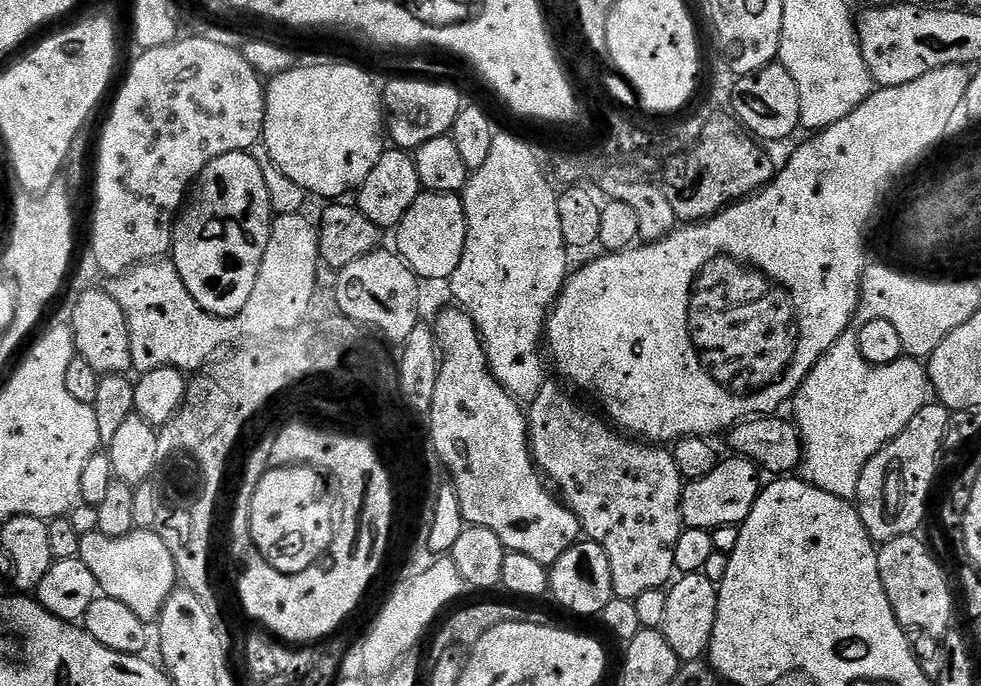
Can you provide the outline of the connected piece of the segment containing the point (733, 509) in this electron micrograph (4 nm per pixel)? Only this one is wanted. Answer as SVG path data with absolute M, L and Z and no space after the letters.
M729 455L729 460L721 459L706 478L689 480L684 485L680 516L685 528L697 528L712 532L722 526L739 526L754 510L754 502L762 487L761 469L745 460L743 456Z

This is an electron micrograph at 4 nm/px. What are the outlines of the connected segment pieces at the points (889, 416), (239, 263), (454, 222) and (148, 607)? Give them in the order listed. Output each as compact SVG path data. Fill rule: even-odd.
M843 332L838 342L834 342L834 346L830 346L827 354L814 366L814 370L810 370L790 404L791 415L800 430L800 440L804 443L802 478L818 490L826 490L826 494L855 501L858 478L862 478L866 462L870 462L878 450L898 438L898 434L910 426L910 418L914 418L914 414L918 414L918 410L922 410L922 406L929 403L929 400L930 385L923 363L912 364L909 368L904 362L868 364L858 350L856 332Z
M251 151L222 154L222 158L214 158L214 162L202 170L200 179L191 189L186 207L172 225L170 259L186 290L190 290L190 298L198 302L203 312L221 318L239 317L243 313L244 307L250 302L250 294L254 294L254 282L258 282L258 270L266 254L266 242L270 242L273 219L270 191Z
M425 192L406 210L402 222L396 225L395 251L400 255L408 268L421 281L451 281L458 262L462 262L462 250L466 246L466 210L464 201L455 192Z
M133 529L124 536L106 536L99 532L91 532L80 537L78 558L86 563L90 572L94 574L99 591L118 602L123 602L130 610L137 614L138 618L147 624L155 623L160 616L161 610L169 597L176 590L178 577L176 574L176 563L169 547L164 542L161 533L153 529Z

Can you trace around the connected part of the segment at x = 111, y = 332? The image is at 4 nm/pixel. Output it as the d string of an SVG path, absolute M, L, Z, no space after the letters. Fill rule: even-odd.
M92 288L76 300L70 319L72 337L76 343L76 354L81 356L100 376L118 376L132 368L132 343L126 314L113 298L111 291Z

